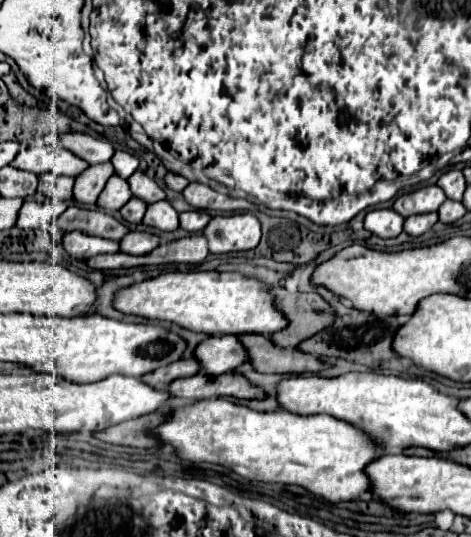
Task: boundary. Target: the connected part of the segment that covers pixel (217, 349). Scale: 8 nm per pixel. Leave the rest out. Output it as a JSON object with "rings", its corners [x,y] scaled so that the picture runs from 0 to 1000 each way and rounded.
{"rings":[[[446,626],[433,637],[425,637],[412,652],[412,667],[425,674],[425,685],[437,700],[480,696],[497,689],[501,682],[518,678],[522,652],[505,637],[501,626]]]}

